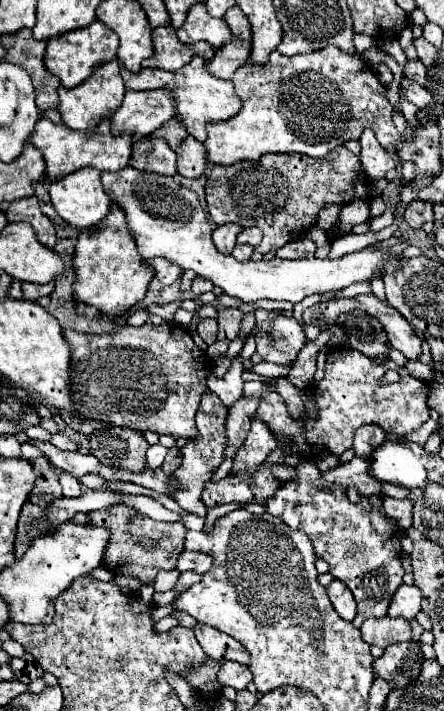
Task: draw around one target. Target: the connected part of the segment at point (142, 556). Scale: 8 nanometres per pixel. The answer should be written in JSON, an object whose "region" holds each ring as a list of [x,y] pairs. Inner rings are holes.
{"region":[[[117,504],[109,510],[97,510],[89,514],[89,526],[101,526],[107,528],[111,538],[103,554],[103,566],[115,574],[121,576],[135,576],[141,580],[141,584],[151,584],[159,570],[171,570],[175,568],[177,556],[183,552],[183,542],[187,528],[181,522],[157,522],[147,516],[141,516],[135,508]],[[133,534],[145,534],[147,538],[157,538],[157,550],[141,550],[137,542],[133,542]]]}

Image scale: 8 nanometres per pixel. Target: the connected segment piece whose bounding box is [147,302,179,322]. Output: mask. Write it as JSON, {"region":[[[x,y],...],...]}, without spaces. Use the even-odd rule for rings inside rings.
{"region":[[[175,302],[175,304],[161,304],[161,306],[159,306],[159,304],[151,304],[147,310],[149,310],[149,314],[157,314],[157,316],[161,316],[165,322],[171,322],[177,308],[179,308],[179,302]]]}

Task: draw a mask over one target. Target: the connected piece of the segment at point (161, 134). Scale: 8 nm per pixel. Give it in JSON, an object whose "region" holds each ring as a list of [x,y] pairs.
{"region":[[[173,116],[169,122],[165,122],[165,126],[159,126],[153,134],[149,134],[151,138],[163,138],[171,150],[175,150],[185,138],[187,138],[187,132],[185,132],[185,126],[181,126],[183,122]]]}

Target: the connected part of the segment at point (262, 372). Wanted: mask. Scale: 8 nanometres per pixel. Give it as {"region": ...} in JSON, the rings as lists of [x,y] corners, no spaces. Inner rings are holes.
{"region":[[[253,364],[253,372],[259,374],[261,378],[277,378],[277,376],[287,376],[289,374],[289,366],[277,366],[277,364]]]}

